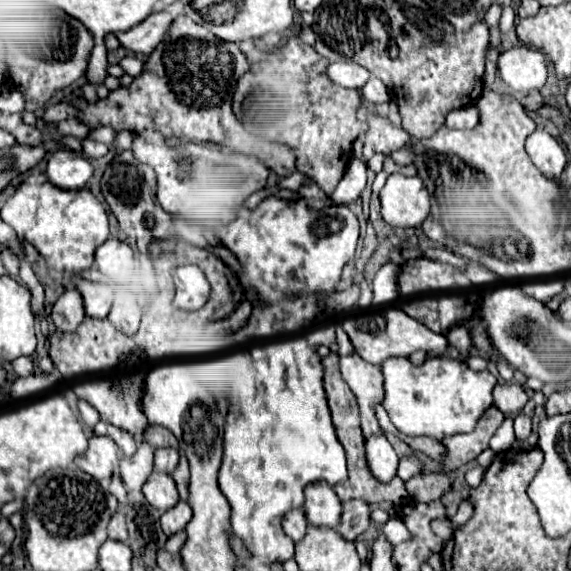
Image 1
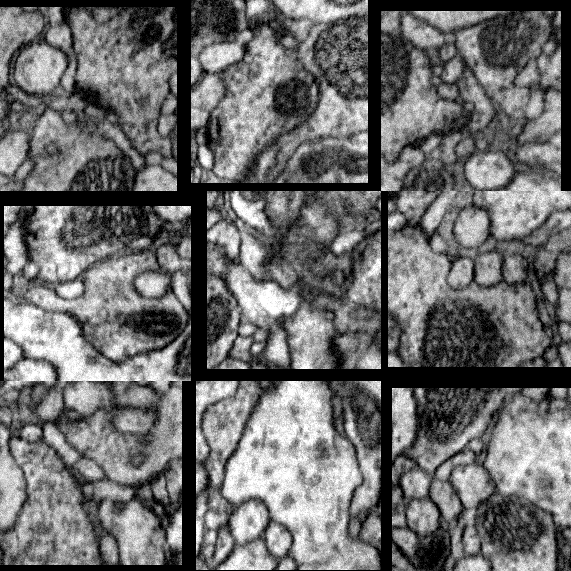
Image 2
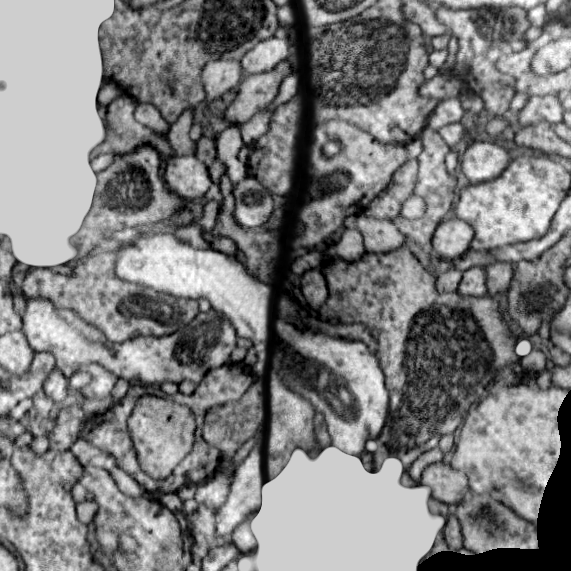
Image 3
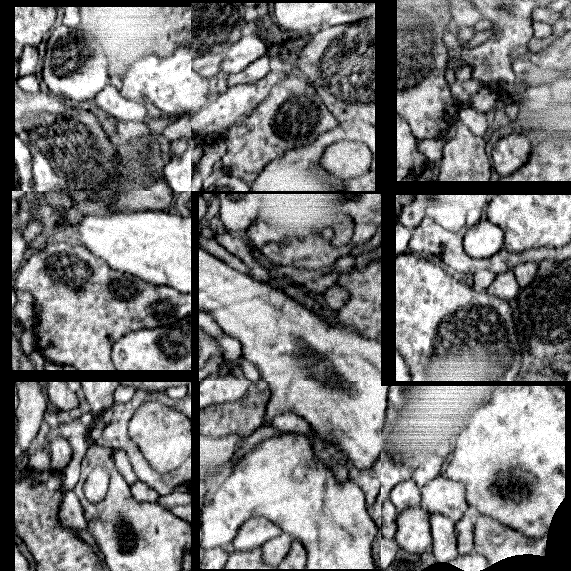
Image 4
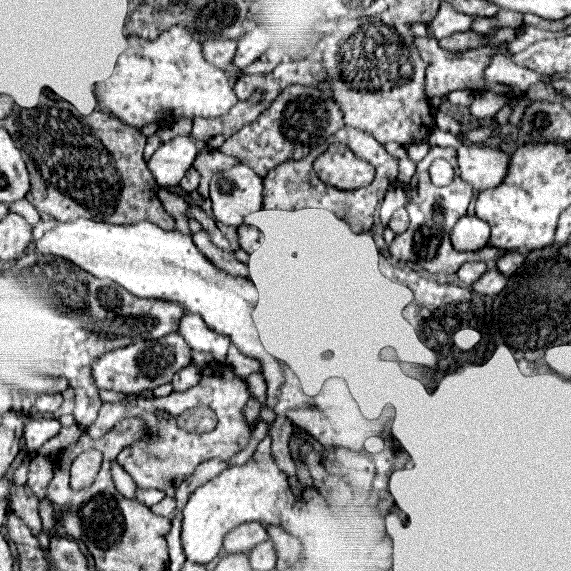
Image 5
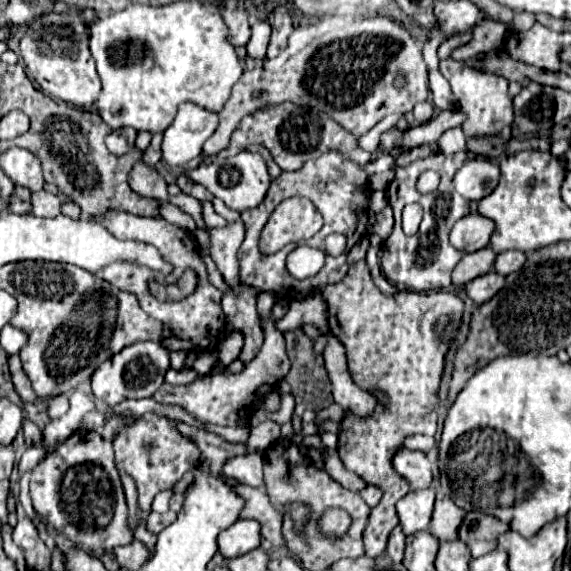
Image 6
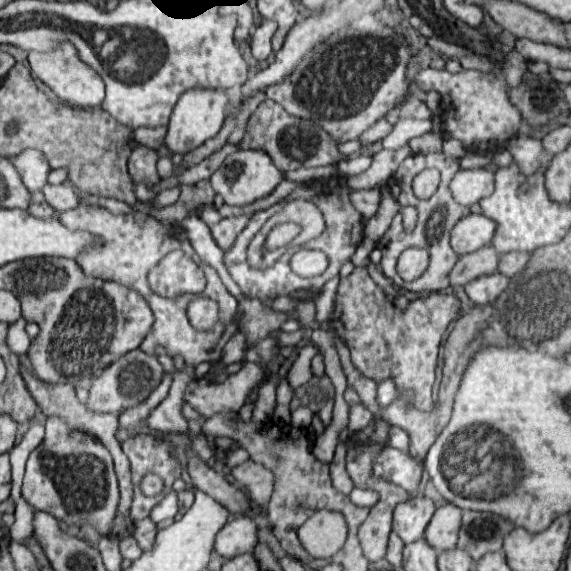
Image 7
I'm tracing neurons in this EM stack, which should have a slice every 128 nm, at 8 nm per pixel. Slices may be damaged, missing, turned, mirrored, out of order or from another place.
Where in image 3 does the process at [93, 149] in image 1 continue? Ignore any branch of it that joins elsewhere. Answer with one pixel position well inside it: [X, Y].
[453, 133]

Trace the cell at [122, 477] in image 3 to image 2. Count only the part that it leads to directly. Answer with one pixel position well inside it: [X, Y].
[92, 472]

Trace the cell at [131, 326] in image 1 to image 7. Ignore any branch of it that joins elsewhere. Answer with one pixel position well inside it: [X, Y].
[484, 263]

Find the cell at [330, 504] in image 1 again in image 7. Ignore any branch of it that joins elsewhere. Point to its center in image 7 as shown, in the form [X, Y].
[239, 538]

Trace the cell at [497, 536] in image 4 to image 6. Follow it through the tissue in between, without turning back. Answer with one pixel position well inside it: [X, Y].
[531, 559]

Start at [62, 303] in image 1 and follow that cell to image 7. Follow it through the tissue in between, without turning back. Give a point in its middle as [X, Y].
[510, 264]

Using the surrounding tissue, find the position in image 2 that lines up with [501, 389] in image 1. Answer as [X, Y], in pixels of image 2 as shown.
[56, 396]

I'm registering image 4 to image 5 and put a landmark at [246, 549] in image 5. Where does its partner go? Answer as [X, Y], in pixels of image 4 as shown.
[255, 547]

